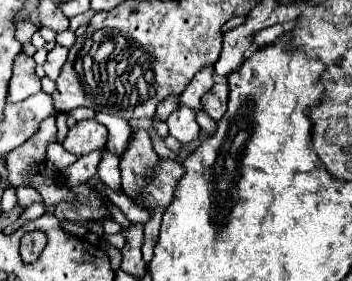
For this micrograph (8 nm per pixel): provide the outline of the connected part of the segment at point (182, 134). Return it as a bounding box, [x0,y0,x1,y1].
[169,107,201,143]

